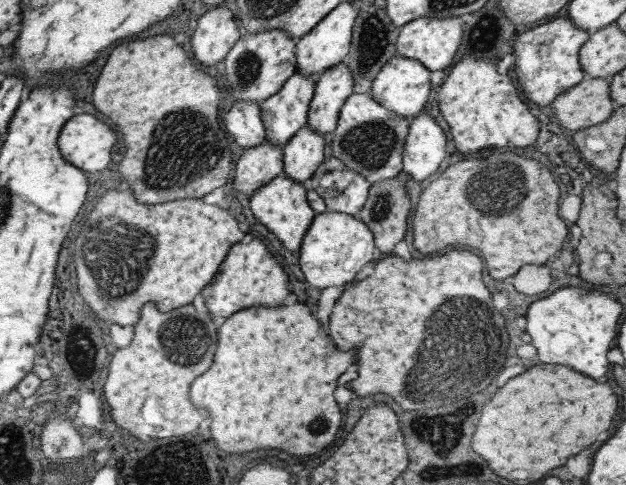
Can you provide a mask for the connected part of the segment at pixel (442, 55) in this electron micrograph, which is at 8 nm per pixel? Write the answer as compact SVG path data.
M419 17L400 27L395 43L395 55L419 61L428 71L440 71L452 63L452 57L460 45L462 23L459 17L430 19Z

